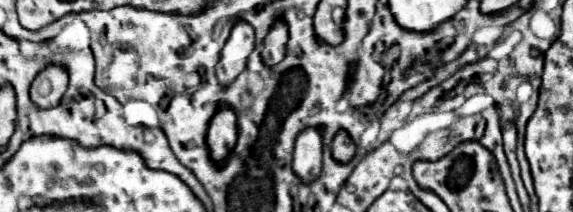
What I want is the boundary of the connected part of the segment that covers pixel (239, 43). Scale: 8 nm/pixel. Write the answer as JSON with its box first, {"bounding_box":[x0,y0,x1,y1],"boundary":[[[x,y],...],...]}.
{"bounding_box":[216,20,254,84],"boundary":[[[238,20],[222,48],[216,76],[222,84],[230,84],[240,72],[246,70],[246,60],[254,50],[254,28],[246,20]]]}

